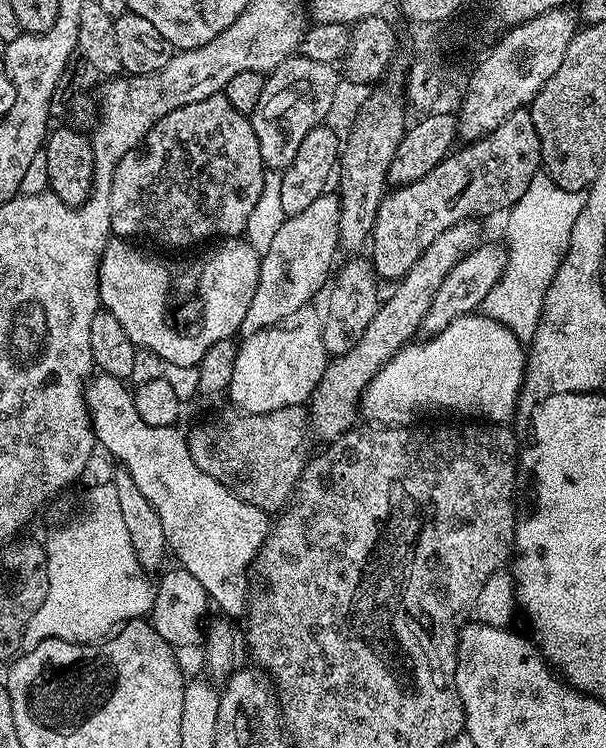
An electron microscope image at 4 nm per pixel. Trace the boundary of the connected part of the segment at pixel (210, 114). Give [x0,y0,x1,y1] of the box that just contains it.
[110,94,265,248]

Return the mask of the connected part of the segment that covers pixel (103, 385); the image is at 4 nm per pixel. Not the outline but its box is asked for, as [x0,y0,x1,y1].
[86,375,269,617]

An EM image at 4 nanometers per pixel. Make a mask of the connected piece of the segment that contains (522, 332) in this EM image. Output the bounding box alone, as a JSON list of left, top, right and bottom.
[479,174,588,342]

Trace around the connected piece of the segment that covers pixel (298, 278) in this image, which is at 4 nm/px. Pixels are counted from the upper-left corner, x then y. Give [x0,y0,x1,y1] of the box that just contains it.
[239,194,340,337]

